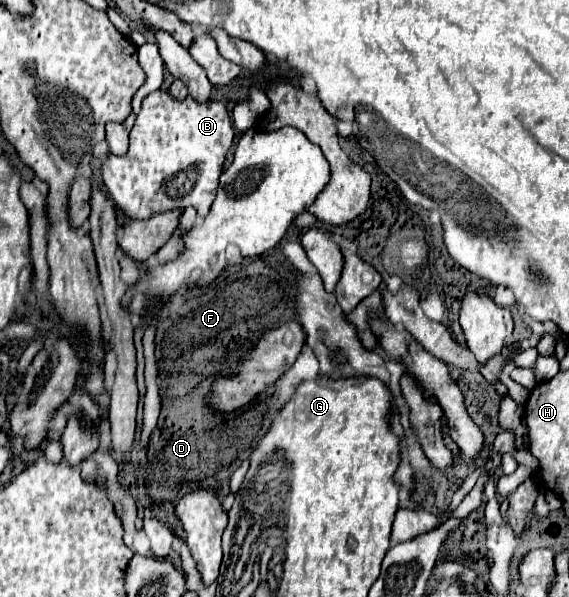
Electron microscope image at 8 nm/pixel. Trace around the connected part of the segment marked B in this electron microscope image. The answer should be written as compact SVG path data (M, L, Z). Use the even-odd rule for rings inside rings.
M155 91L143 99L141 111L135 119L135 125L129 135L129 151L123 157L109 155L103 161L103 183L107 187L109 199L123 211L127 219L149 219L155 213L173 211L181 207L193 205L199 213L199 217L205 217L215 201L219 177L223 173L223 165L227 159L227 151L233 145L235 129L229 119L229 113L223 103L211 101L211 103L197 103L193 97L187 97L183 101L177 101L173 97L167 97L165 91ZM189 171L197 171L195 185L189 193Z

